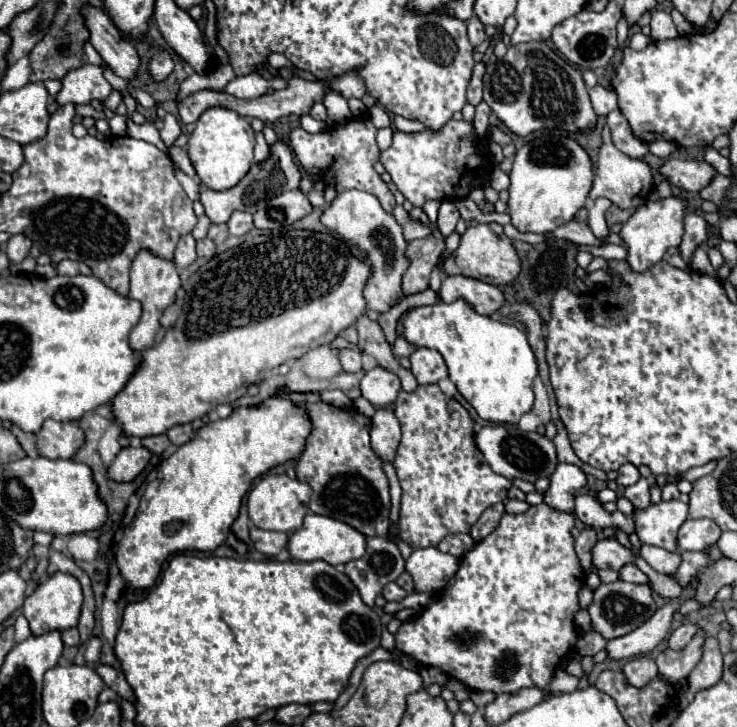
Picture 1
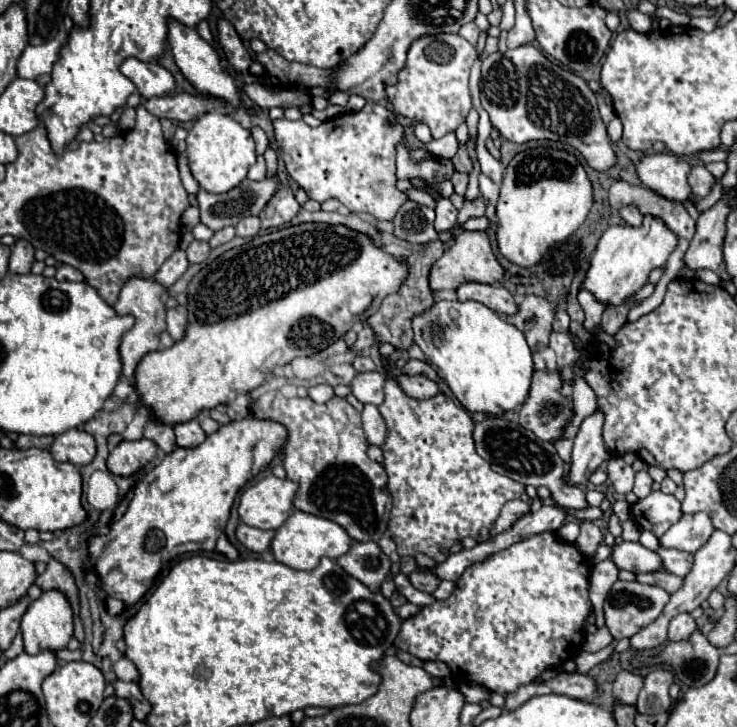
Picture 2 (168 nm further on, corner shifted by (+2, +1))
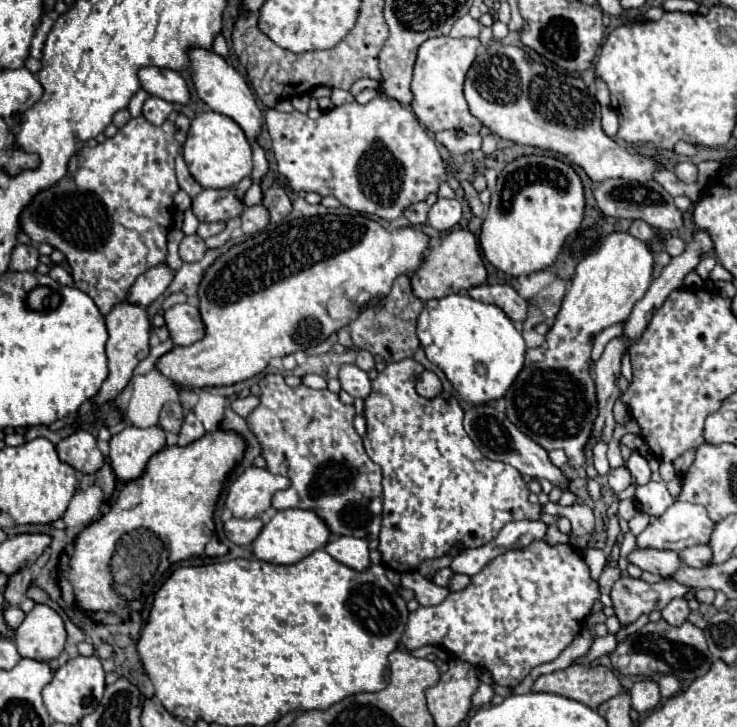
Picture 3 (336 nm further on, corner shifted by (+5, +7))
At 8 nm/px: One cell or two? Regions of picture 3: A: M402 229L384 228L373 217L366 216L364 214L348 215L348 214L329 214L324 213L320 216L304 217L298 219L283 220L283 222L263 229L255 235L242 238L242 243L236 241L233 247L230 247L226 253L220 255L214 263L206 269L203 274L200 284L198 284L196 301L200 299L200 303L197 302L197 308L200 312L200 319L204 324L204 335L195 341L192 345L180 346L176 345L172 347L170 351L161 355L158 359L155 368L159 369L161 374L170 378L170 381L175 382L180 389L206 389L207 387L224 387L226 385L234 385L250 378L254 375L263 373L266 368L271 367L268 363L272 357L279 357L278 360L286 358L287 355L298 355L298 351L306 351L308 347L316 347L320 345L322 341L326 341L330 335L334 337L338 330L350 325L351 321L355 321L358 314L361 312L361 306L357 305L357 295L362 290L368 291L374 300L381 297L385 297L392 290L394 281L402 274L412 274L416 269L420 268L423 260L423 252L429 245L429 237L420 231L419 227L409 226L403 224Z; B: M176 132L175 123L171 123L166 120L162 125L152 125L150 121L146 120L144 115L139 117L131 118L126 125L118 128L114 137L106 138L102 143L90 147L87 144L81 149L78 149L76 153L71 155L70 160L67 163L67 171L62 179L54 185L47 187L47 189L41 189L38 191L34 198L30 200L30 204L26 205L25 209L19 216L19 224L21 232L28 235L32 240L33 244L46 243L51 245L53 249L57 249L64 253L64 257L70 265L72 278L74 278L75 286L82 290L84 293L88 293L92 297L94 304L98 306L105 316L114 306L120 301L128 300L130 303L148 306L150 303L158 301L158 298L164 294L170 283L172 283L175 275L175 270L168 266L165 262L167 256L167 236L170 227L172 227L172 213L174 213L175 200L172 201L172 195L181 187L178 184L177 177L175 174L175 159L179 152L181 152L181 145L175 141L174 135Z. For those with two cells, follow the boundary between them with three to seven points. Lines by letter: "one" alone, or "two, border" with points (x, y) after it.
A: one
B: two, border (164, 262), (142, 272), (129, 288), (129, 293), (126, 296), (127, 299)

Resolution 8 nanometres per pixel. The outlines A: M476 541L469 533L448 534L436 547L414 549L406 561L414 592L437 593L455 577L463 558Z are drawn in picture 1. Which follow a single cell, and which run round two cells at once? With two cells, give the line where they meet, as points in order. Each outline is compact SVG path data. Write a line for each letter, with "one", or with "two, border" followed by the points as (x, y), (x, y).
A: two, border (436, 546), (440, 551), (450, 553), (459, 559)

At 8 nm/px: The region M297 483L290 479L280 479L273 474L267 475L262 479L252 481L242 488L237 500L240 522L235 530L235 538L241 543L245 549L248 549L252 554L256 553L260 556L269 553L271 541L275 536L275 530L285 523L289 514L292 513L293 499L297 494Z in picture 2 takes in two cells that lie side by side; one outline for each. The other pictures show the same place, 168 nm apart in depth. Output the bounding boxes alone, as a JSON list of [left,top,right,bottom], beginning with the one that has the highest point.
[[237,474,297,530],[235,522,275,556]]

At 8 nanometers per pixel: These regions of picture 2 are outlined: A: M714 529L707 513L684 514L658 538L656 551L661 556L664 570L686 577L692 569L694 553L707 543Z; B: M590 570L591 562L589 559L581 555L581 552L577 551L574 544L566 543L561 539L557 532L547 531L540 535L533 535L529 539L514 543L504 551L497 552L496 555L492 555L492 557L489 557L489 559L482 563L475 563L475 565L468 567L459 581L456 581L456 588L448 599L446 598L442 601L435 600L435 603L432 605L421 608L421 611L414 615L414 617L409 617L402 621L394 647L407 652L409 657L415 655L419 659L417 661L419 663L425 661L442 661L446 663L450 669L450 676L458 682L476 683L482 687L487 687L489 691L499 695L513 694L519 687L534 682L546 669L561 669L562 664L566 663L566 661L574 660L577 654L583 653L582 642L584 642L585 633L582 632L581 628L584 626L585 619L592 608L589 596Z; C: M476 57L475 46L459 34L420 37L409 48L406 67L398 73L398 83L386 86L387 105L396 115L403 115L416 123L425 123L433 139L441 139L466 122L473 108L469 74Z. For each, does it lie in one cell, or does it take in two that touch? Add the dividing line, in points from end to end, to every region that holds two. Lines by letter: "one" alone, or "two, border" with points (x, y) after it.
A: two, border (659, 546), (677, 548), (693, 554)
B: one
C: one

